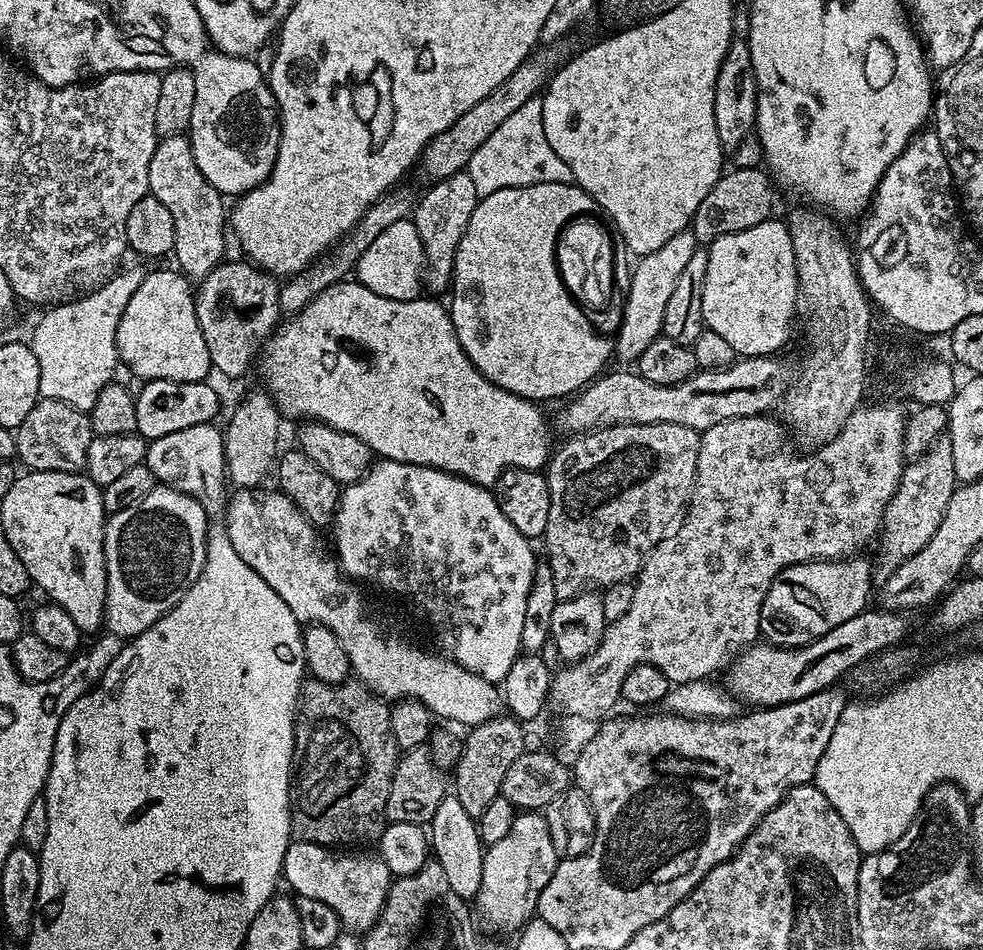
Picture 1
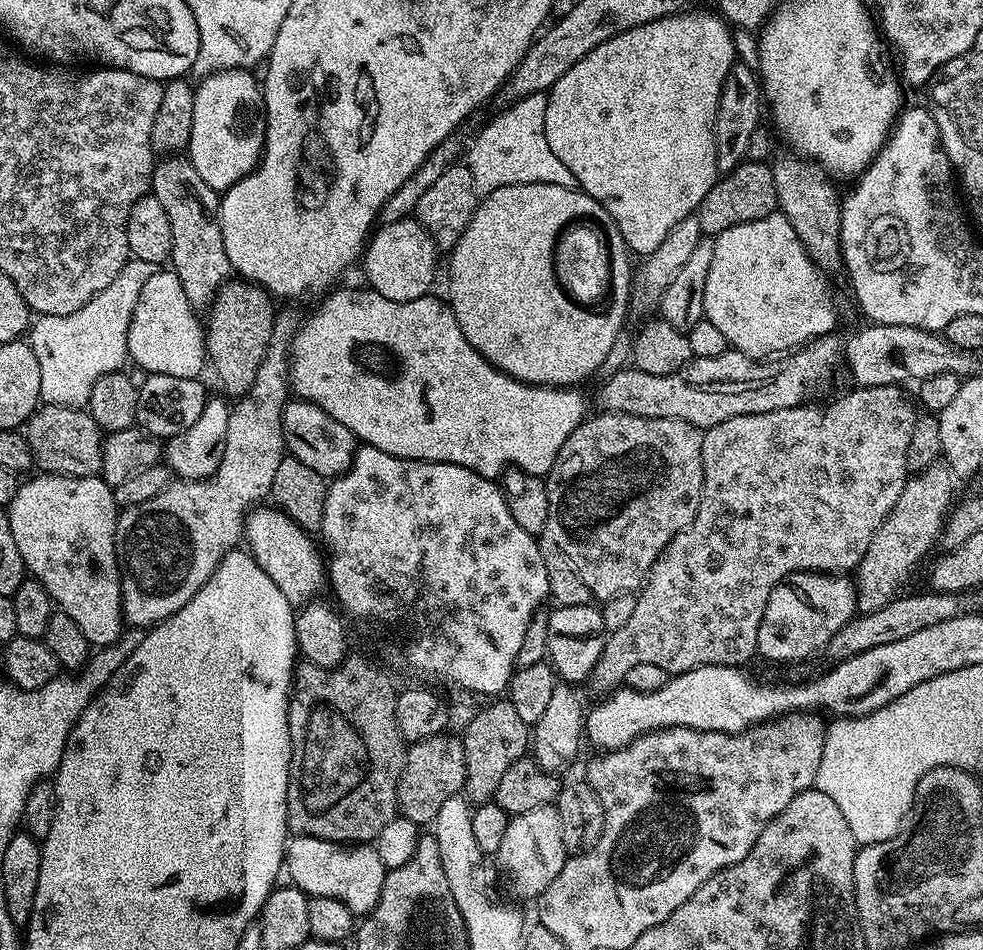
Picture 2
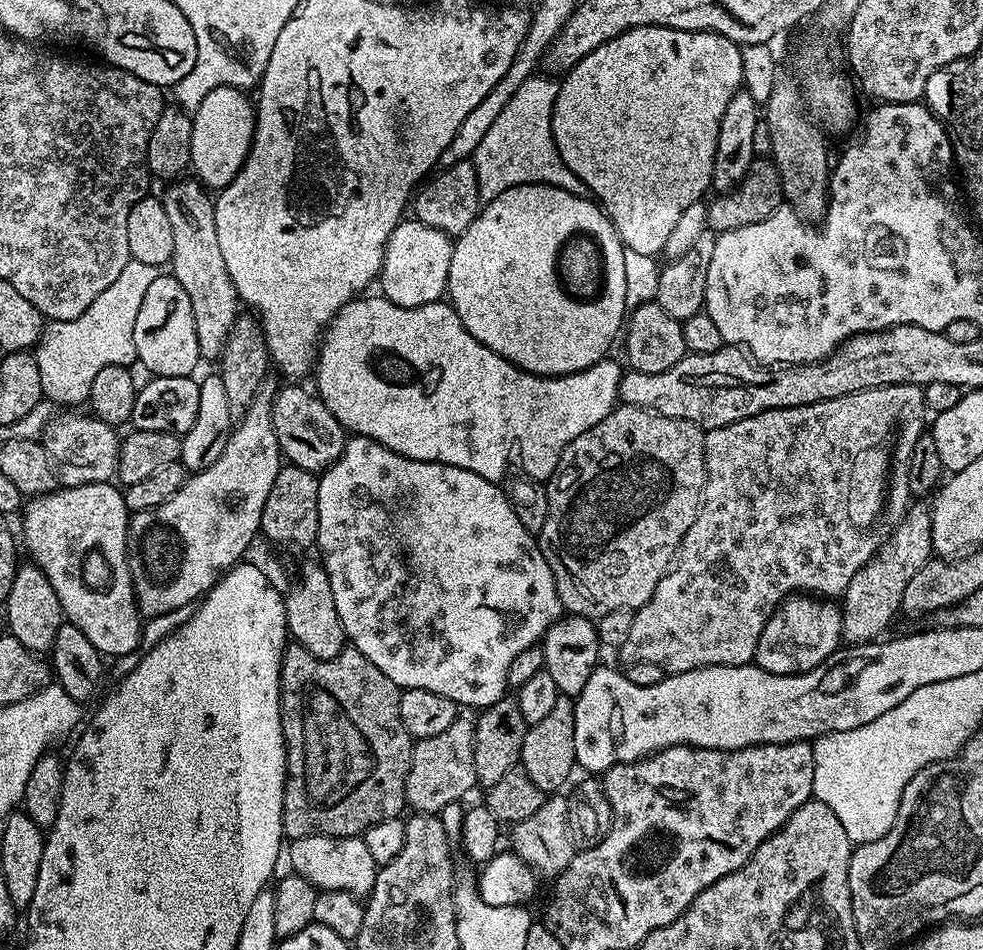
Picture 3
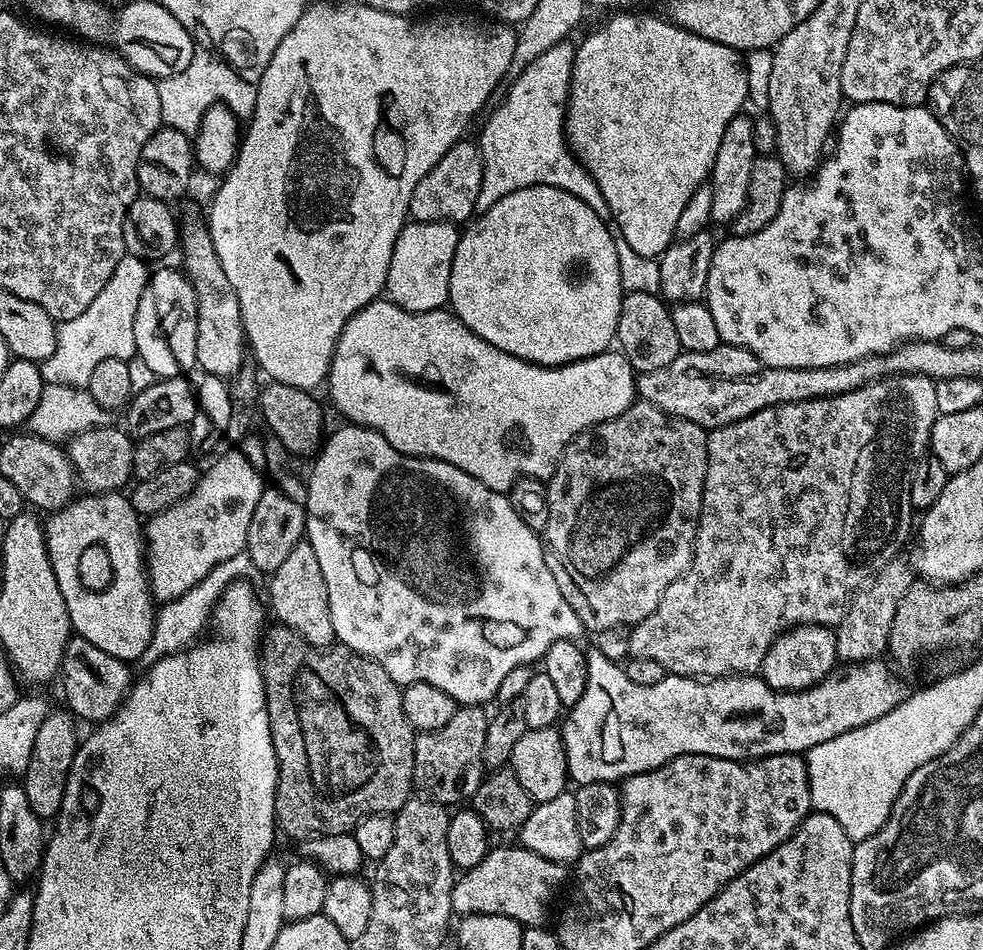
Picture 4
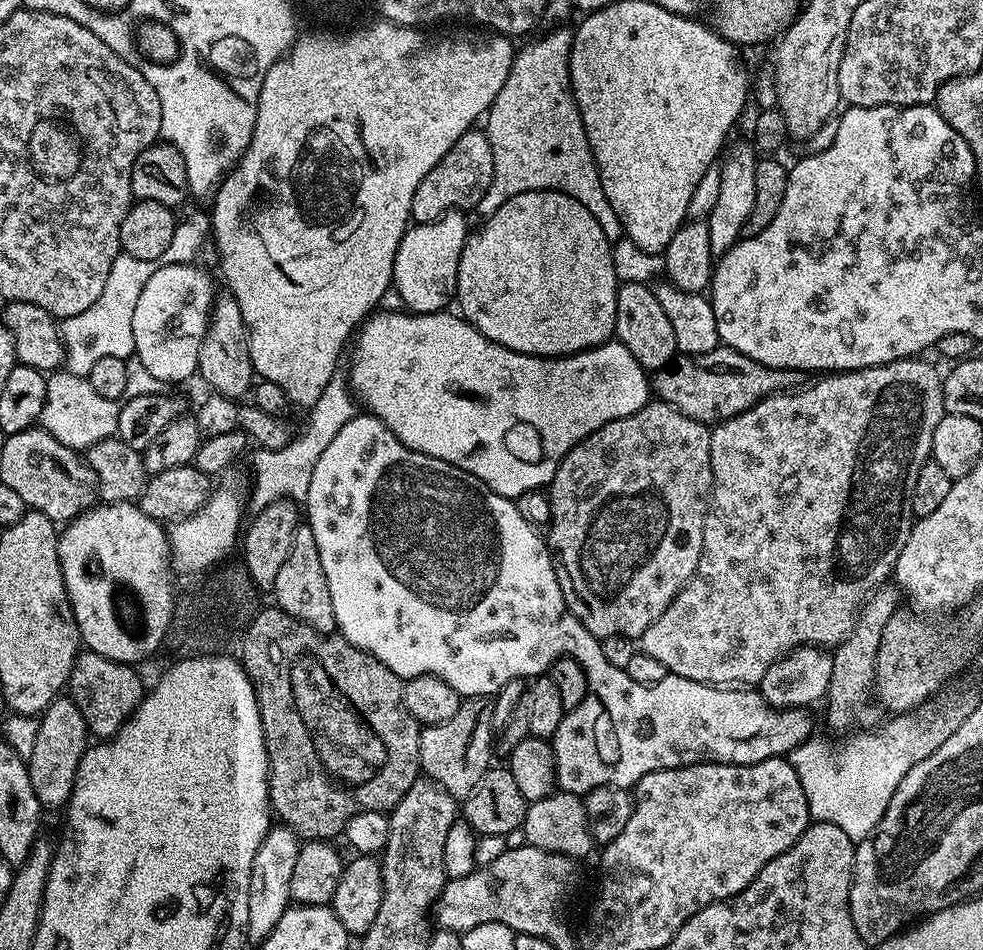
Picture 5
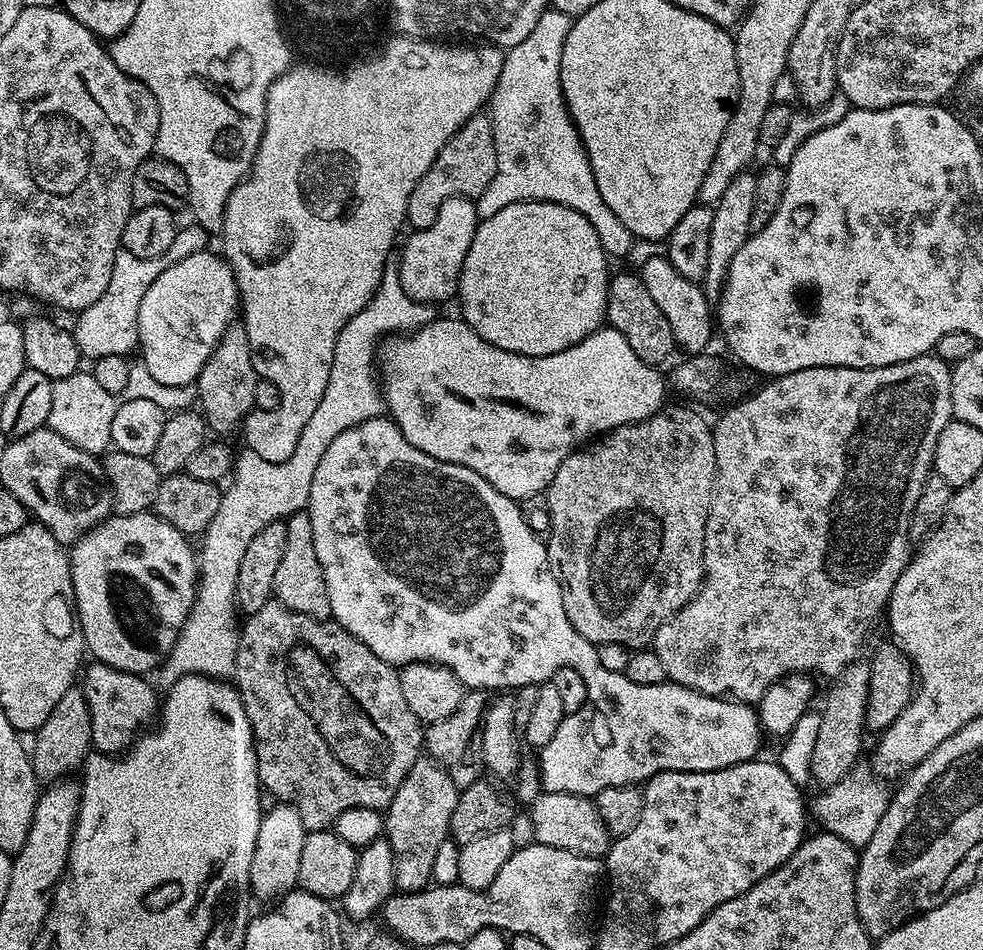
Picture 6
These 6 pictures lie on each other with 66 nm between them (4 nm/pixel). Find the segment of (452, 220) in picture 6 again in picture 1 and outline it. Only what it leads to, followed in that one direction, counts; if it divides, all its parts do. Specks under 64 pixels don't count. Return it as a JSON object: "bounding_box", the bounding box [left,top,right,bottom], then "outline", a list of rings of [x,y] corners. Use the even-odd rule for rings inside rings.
{"bounding_box":[354,219,426,300],"outline":[[[407,219],[394,222],[394,226],[386,226],[386,230],[382,230],[382,234],[378,234],[378,238],[366,250],[366,254],[362,254],[362,258],[356,263],[354,276],[359,283],[374,290],[374,294],[382,294],[382,298],[415,300],[421,295],[420,275],[423,274],[424,268],[426,272],[422,238],[418,238],[416,225],[412,223],[411,219]]]}

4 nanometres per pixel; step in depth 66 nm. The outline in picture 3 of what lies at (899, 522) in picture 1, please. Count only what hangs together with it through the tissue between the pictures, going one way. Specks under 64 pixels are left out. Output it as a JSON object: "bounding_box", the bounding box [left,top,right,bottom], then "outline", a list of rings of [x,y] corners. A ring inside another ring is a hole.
{"bounding_box":[840,502,933,646],"outline":[[[924,502],[913,503],[905,514],[904,521],[897,528],[892,529],[890,539],[880,547],[879,552],[870,562],[866,562],[866,566],[858,570],[858,574],[854,574],[854,578],[850,578],[850,586],[846,586],[846,590],[842,593],[840,617],[842,618],[843,639],[852,646],[879,641],[887,633],[884,631],[891,626],[896,612],[901,611],[902,594],[906,594],[906,586],[910,583],[910,578],[914,578],[914,574],[918,574],[918,570],[922,570],[922,566],[926,566],[926,562],[933,559],[933,556],[932,513],[929,505]]]}

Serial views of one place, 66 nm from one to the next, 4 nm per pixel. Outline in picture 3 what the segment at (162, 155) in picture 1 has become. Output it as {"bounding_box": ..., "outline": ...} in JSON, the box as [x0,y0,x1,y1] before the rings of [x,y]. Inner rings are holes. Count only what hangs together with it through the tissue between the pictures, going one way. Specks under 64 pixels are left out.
{"bounding_box":[162,178,238,361],"outline":[[[177,178],[165,188],[168,189],[162,193],[162,199],[174,237],[170,272],[190,297],[190,310],[194,310],[194,330],[198,334],[201,357],[205,361],[215,361],[226,346],[238,317],[238,297],[218,246],[218,226],[214,226],[216,206],[209,189],[195,178]]]}

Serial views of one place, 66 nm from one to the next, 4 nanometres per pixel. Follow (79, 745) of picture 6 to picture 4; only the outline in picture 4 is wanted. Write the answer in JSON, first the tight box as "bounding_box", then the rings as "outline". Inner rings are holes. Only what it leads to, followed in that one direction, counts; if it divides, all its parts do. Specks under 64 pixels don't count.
{"bounding_box":[22,711,78,822],"outline":[[[49,711],[48,717],[38,728],[38,734],[34,738],[34,750],[30,754],[30,762],[22,774],[22,787],[26,798],[30,798],[30,810],[34,810],[34,814],[38,814],[45,822],[51,821],[60,814],[62,798],[66,794],[68,772],[72,768],[74,754],[78,747],[76,727],[78,724],[71,712]]]}

